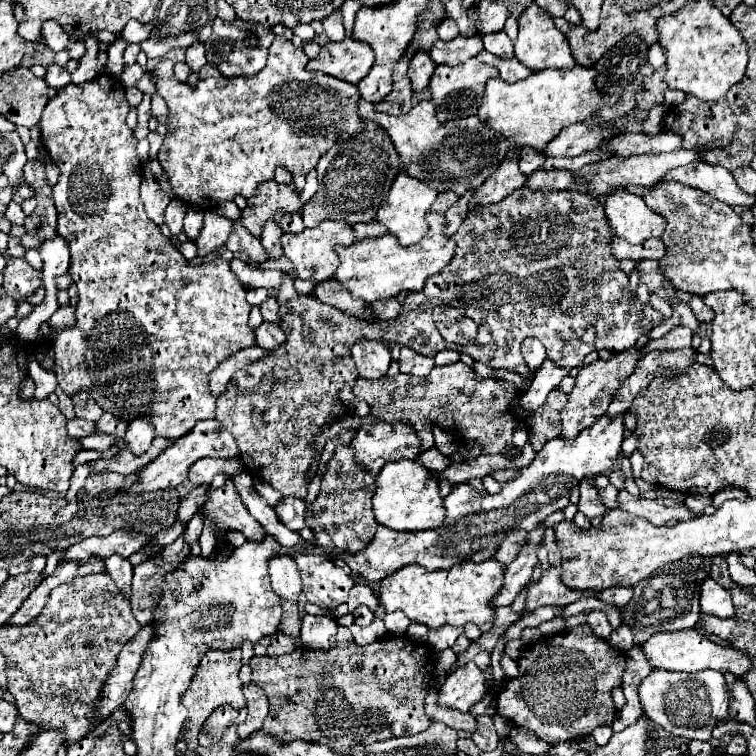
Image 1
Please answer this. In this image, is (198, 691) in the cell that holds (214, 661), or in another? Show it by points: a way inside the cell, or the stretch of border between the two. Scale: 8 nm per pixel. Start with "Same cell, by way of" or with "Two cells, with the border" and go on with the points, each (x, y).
Same cell, by way of (208, 678)

